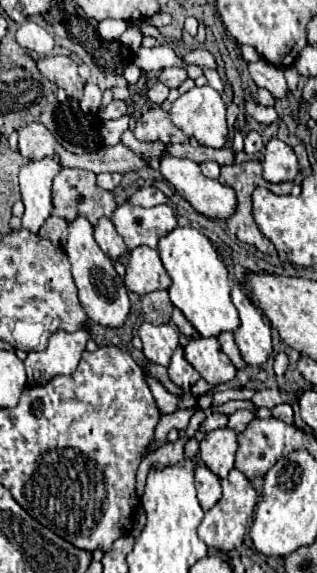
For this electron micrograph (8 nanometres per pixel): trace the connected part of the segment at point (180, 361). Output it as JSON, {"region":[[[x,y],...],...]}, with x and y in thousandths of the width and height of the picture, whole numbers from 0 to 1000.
{"region":[[[562,604],[543,621],[543,632],[530,639],[530,656],[555,674],[568,674],[580,681],[599,681],[599,674],[631,663],[631,653],[606,642],[606,635],[587,632],[574,604]]]}

